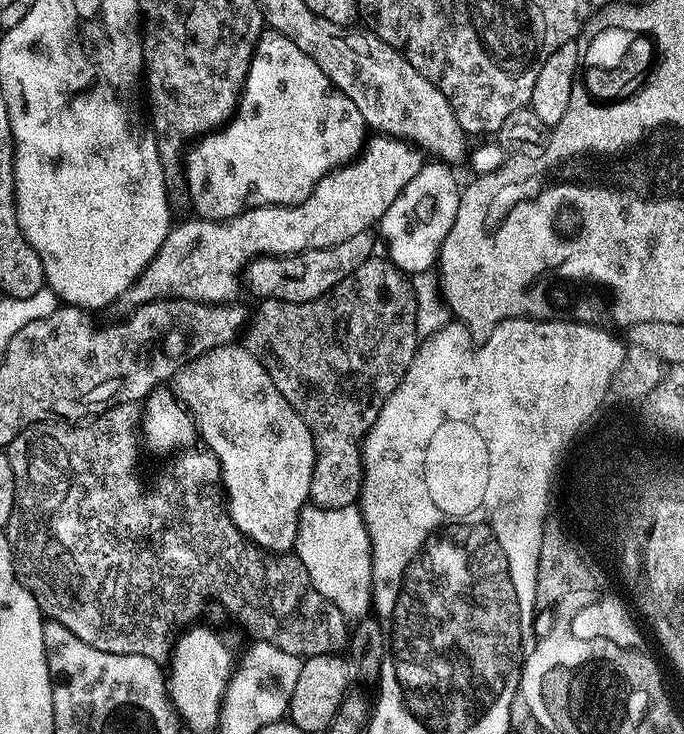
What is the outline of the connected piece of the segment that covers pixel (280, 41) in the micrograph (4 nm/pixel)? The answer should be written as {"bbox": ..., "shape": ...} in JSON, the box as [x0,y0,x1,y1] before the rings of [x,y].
{"bbox":[182,31,366,220],"shape":[[[261,31],[252,49],[248,73],[234,118],[223,126],[201,135],[192,149],[187,149],[182,164],[186,196],[192,200],[197,217],[206,220],[232,220],[249,208],[295,206],[302,203],[320,179],[333,168],[347,164],[366,143],[366,125],[358,106],[346,98],[326,78],[318,62],[307,51],[298,50],[291,35]]]}

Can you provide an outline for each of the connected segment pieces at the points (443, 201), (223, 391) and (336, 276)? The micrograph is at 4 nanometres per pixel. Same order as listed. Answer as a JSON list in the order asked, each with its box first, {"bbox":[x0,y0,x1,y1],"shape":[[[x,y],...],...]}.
[{"bbox":[378,163,461,274],"shape":[[[425,163],[424,168],[410,178],[406,190],[394,198],[394,206],[390,206],[378,222],[378,228],[388,239],[387,259],[405,274],[429,271],[437,263],[442,242],[446,234],[450,234],[450,226],[454,226],[454,214],[458,214],[461,189],[458,184],[456,188],[453,169],[447,163],[435,163]]]},{"bbox":[170,342,316,554],"shape":[[[229,342],[224,345],[209,348],[208,351],[201,351],[199,354],[196,354],[198,355],[196,357],[193,355],[191,359],[181,364],[180,368],[173,374],[170,381],[170,391],[173,397],[186,409],[195,431],[198,433],[198,436],[204,439],[205,446],[212,451],[211,459],[220,466],[219,479],[222,481],[222,485],[224,484],[225,494],[228,495],[226,515],[235,528],[235,531],[239,533],[241,537],[251,541],[252,544],[254,542],[258,547],[265,548],[266,551],[272,552],[268,554],[288,554],[293,551],[296,543],[296,531],[300,525],[300,512],[310,500],[310,478],[314,470],[316,451],[312,445],[312,435],[308,429],[308,424],[302,422],[300,415],[290,406],[290,402],[286,402],[286,398],[282,398],[278,386],[274,386],[270,374],[260,365],[258,357],[247,347],[241,346],[241,348],[239,348],[238,345],[239,343]]]},{"bbox":[242,231,373,304],"shape":[[[371,231],[354,234],[354,238],[329,248],[311,248],[309,252],[293,252],[290,256],[257,256],[242,269],[243,287],[245,284],[260,300],[281,300],[287,304],[316,300],[358,270],[358,266],[373,259],[372,235]]]}]

